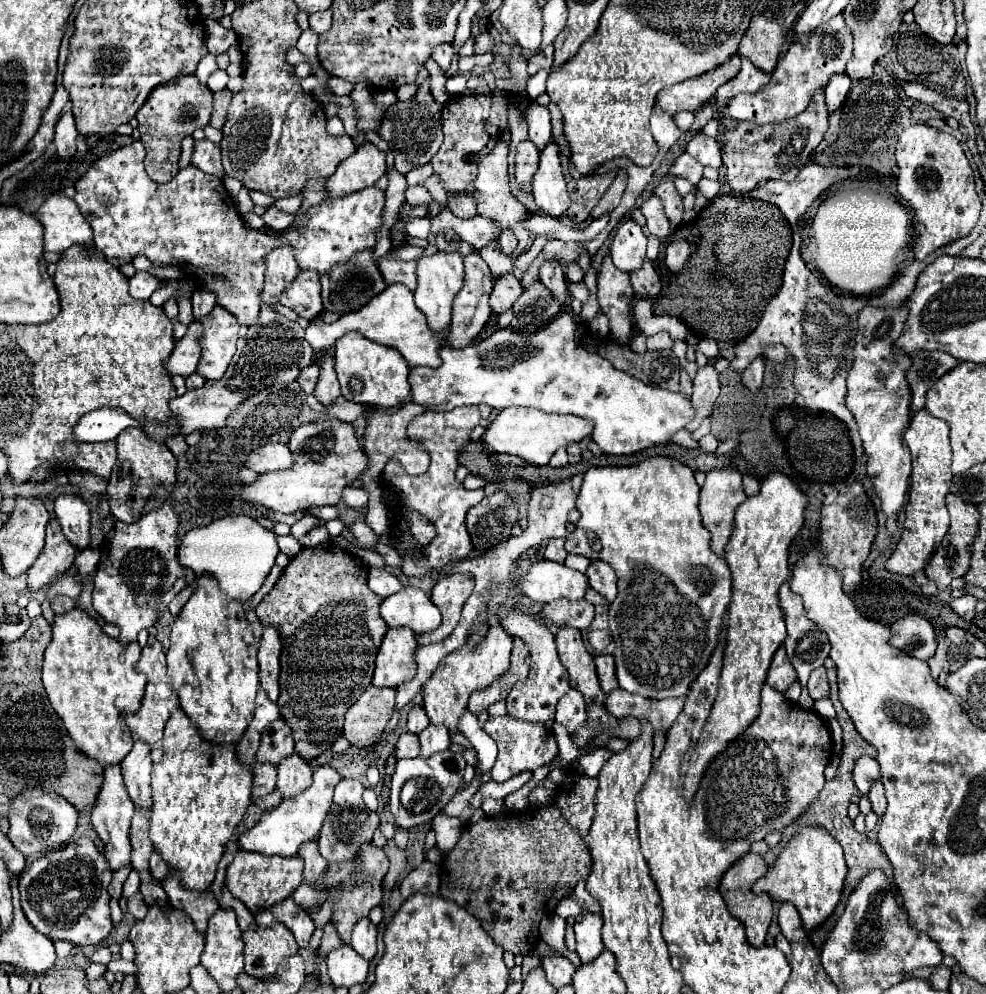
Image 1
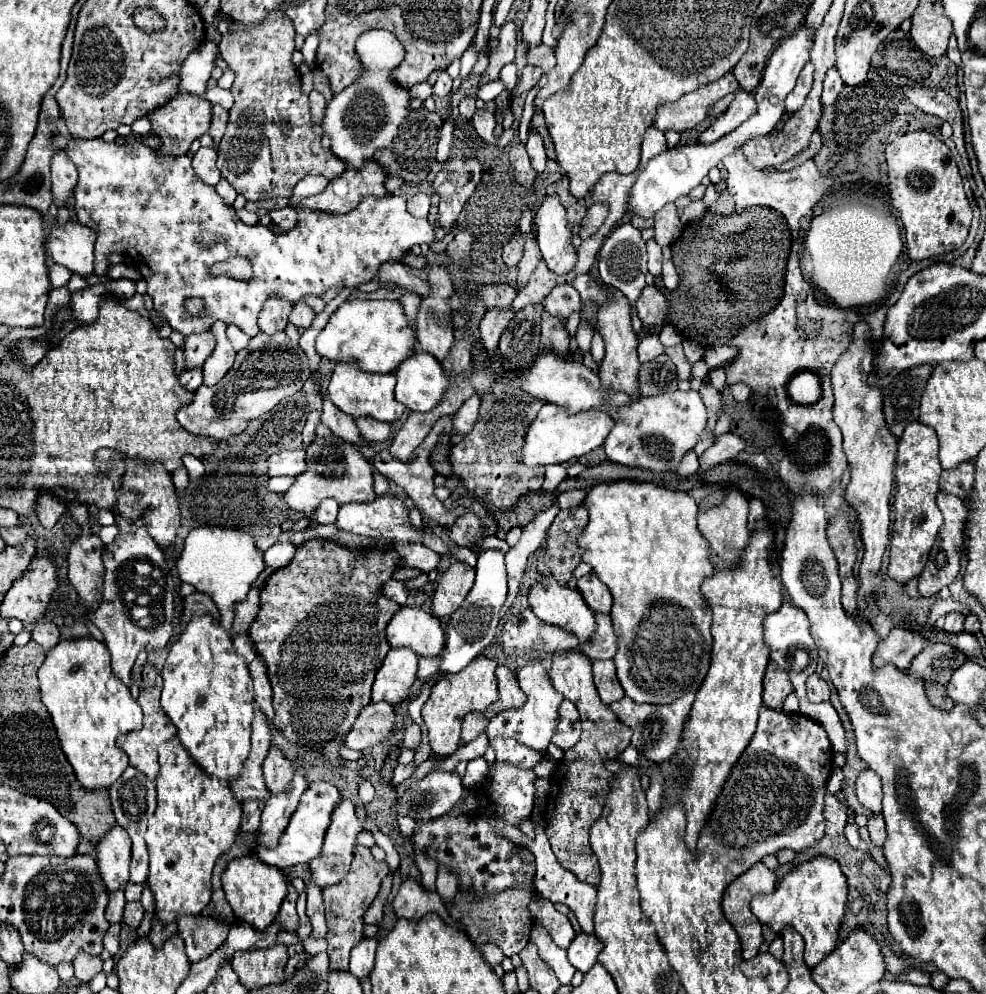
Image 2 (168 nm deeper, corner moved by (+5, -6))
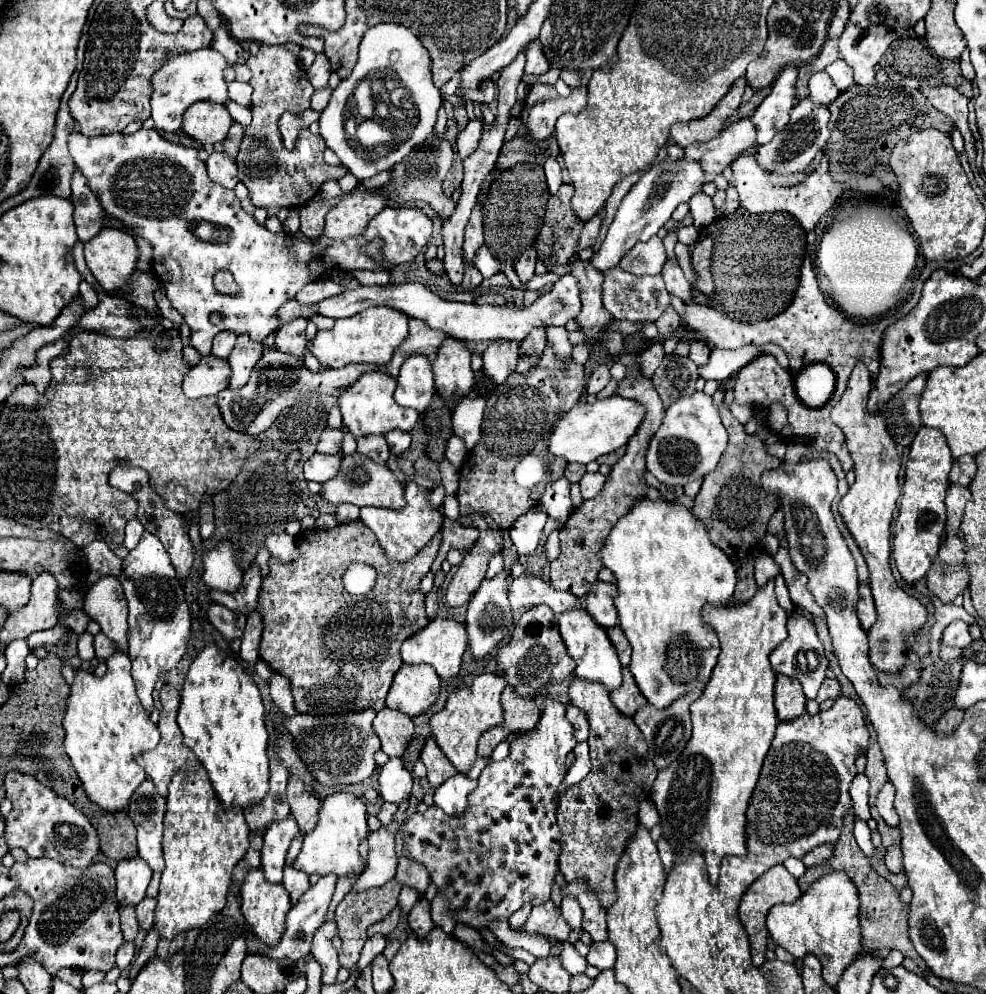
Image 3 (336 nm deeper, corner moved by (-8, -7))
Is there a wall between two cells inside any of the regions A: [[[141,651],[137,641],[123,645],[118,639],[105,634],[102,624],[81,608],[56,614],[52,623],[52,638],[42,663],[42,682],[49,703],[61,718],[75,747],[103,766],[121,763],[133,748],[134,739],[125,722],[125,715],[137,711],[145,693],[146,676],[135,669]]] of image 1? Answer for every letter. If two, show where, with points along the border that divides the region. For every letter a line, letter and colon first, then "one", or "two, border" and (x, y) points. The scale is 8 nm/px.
A: one

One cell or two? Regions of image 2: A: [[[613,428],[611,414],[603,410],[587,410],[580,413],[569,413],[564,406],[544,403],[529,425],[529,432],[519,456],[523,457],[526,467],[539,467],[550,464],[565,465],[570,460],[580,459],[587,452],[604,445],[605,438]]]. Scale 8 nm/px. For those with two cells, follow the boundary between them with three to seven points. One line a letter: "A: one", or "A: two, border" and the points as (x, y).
A: one

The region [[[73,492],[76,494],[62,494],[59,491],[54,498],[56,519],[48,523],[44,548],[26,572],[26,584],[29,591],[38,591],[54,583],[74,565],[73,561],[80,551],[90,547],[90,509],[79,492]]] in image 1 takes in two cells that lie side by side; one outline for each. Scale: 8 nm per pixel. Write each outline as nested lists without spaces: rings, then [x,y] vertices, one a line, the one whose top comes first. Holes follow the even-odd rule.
[[[61,491],[58,492],[58,495],[54,498],[54,512],[69,543],[74,544],[81,551],[90,547],[90,509],[79,492],[73,492],[76,492],[76,494],[62,494]]]
[[[57,519],[50,520],[46,527],[46,540],[41,554],[26,572],[26,584],[29,591],[38,591],[42,587],[48,587],[58,577],[66,572],[74,564],[80,549],[69,543],[64,535],[60,522]]]

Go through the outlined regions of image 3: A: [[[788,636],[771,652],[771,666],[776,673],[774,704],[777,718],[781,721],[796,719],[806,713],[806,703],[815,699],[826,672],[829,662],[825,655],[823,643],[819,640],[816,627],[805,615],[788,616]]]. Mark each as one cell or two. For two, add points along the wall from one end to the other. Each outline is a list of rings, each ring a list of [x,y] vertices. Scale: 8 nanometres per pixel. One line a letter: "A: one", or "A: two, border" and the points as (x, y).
A: two, border (776, 674), (785, 674), (796, 678), (802, 686), (803, 694), (807, 700)

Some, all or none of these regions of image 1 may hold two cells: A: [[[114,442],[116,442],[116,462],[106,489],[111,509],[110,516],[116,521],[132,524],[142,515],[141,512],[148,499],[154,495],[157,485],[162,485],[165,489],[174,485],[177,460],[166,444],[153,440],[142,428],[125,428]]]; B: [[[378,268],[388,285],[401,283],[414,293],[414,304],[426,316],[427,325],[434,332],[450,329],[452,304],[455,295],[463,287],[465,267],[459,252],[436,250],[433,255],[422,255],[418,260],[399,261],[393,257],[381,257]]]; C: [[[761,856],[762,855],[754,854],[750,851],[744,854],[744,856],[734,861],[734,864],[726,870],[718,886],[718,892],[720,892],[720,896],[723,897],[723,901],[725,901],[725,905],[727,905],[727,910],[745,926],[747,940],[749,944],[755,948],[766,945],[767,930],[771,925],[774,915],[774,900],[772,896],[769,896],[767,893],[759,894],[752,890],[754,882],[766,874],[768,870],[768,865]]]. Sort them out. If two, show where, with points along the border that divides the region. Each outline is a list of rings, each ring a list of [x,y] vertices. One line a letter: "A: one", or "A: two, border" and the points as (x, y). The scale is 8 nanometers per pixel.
A: one
B: two, border (418, 260), (415, 264), (416, 285), (413, 292)
C: one

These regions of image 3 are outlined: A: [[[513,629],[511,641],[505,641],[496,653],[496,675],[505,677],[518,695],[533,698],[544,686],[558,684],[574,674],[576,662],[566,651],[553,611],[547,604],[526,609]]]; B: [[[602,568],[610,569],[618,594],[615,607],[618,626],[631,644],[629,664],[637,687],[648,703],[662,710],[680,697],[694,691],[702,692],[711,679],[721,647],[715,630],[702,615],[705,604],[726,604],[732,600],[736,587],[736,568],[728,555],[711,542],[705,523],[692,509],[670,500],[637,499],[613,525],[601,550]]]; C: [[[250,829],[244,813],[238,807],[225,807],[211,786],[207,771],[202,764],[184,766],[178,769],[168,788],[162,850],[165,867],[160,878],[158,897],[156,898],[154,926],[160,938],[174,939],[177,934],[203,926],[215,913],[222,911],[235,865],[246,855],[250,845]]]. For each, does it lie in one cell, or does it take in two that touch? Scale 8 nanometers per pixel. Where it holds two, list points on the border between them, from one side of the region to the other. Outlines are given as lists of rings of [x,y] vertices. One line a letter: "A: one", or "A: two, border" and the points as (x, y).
A: one
B: one
C: one

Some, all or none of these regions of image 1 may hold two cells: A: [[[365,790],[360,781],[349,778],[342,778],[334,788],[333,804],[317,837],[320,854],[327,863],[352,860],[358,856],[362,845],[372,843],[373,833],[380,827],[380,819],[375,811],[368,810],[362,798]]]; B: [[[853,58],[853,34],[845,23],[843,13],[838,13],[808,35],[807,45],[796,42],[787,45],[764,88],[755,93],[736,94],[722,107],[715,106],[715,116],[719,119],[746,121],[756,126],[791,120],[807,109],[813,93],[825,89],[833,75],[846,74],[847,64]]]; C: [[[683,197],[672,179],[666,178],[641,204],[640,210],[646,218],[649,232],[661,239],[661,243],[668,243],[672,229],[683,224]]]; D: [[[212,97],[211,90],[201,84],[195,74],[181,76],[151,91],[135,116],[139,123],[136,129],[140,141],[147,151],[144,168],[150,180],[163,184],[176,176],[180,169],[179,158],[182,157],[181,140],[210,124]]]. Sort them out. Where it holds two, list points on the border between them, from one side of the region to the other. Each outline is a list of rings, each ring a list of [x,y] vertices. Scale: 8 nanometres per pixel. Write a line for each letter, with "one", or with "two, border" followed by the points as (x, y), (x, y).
A: one
B: one
C: two, border (654, 193), (661, 199), (665, 215), (672, 228)
D: one

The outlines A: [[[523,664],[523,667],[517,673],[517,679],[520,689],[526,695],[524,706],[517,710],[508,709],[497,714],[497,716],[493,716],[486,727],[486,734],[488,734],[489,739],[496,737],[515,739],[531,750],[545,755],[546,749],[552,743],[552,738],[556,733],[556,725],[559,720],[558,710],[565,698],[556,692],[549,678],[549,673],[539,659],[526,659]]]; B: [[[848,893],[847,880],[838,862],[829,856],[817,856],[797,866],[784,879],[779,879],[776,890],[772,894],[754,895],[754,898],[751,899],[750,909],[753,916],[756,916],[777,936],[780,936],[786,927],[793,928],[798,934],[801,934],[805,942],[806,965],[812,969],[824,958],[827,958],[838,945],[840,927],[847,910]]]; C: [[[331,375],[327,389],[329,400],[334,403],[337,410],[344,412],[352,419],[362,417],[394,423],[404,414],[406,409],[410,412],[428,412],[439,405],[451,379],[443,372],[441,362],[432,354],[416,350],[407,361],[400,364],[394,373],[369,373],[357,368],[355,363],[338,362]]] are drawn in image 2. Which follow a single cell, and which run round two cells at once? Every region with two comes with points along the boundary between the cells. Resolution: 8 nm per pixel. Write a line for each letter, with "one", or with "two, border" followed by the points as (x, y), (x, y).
A: one
B: one
C: two, border (393, 373), (396, 381), (393, 396), (406, 408)

